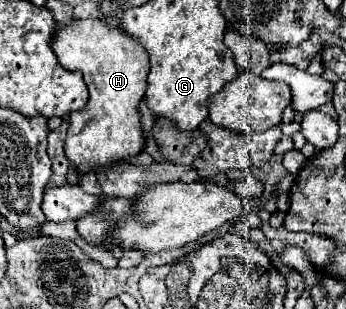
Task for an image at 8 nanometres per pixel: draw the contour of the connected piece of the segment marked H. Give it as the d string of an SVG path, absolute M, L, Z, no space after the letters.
M81 19L61 27L51 47L65 69L83 73L89 87L89 103L69 115L65 157L73 169L77 173L103 173L139 155L143 151L139 103L147 89L147 51L131 35L109 27L101 19Z

